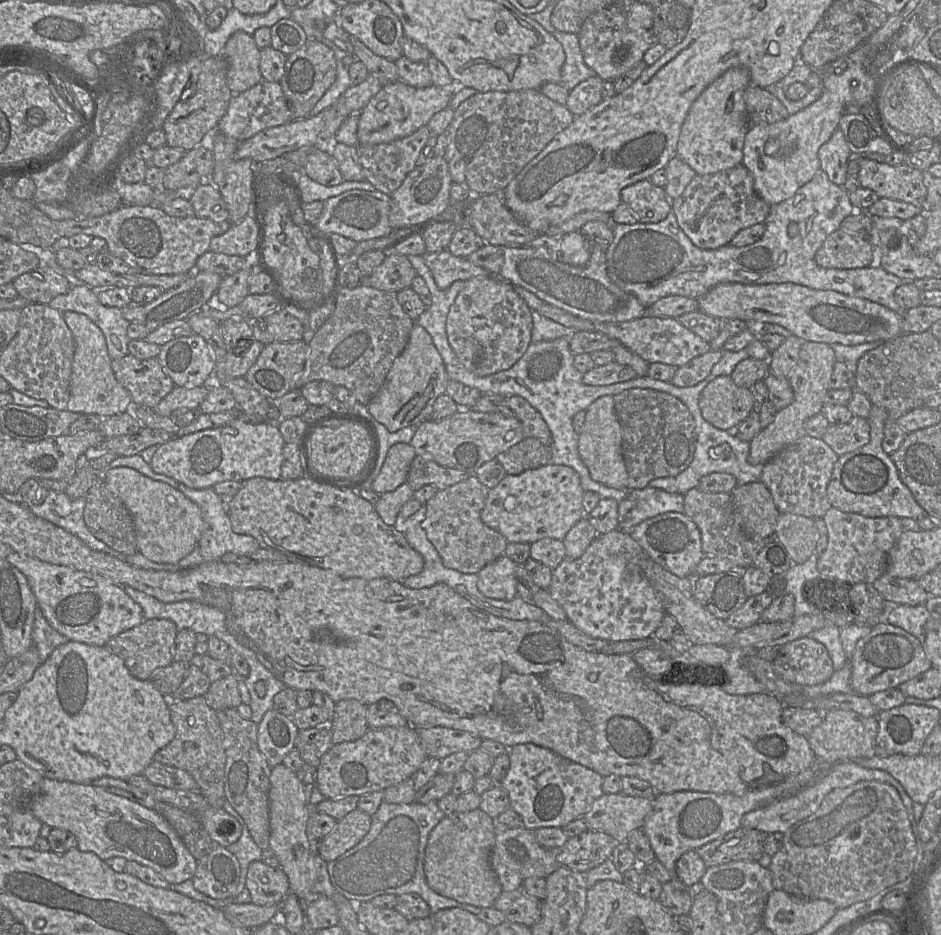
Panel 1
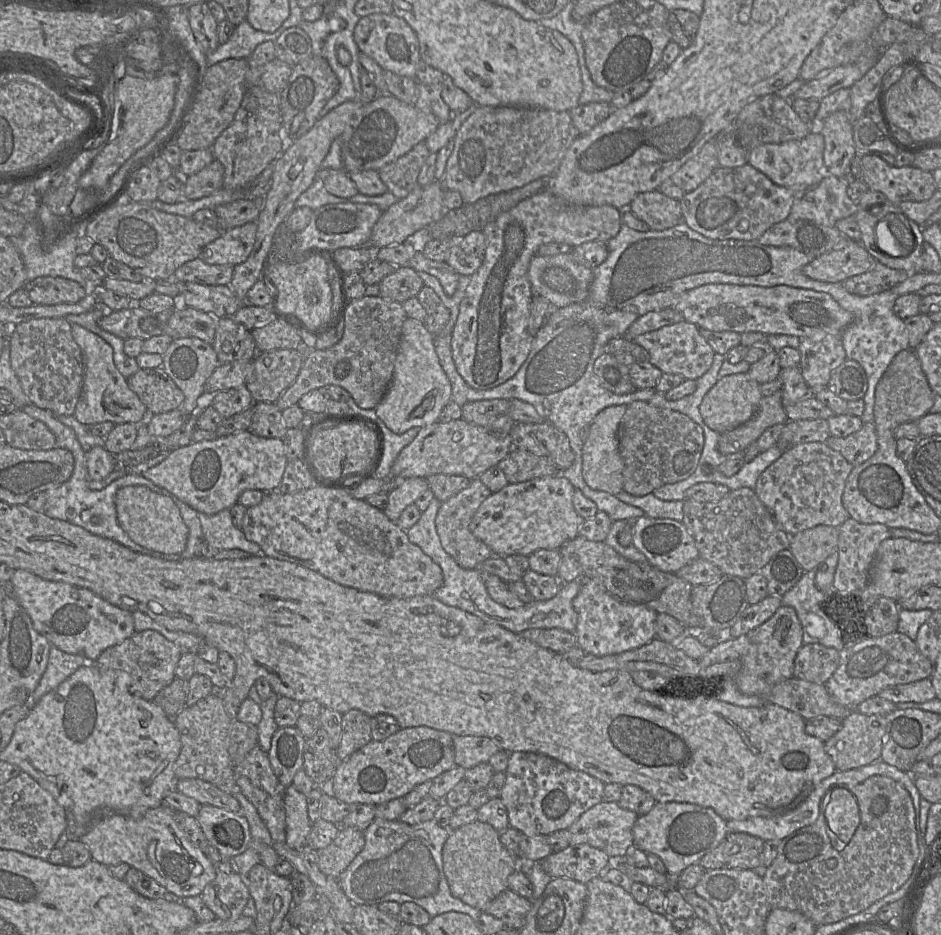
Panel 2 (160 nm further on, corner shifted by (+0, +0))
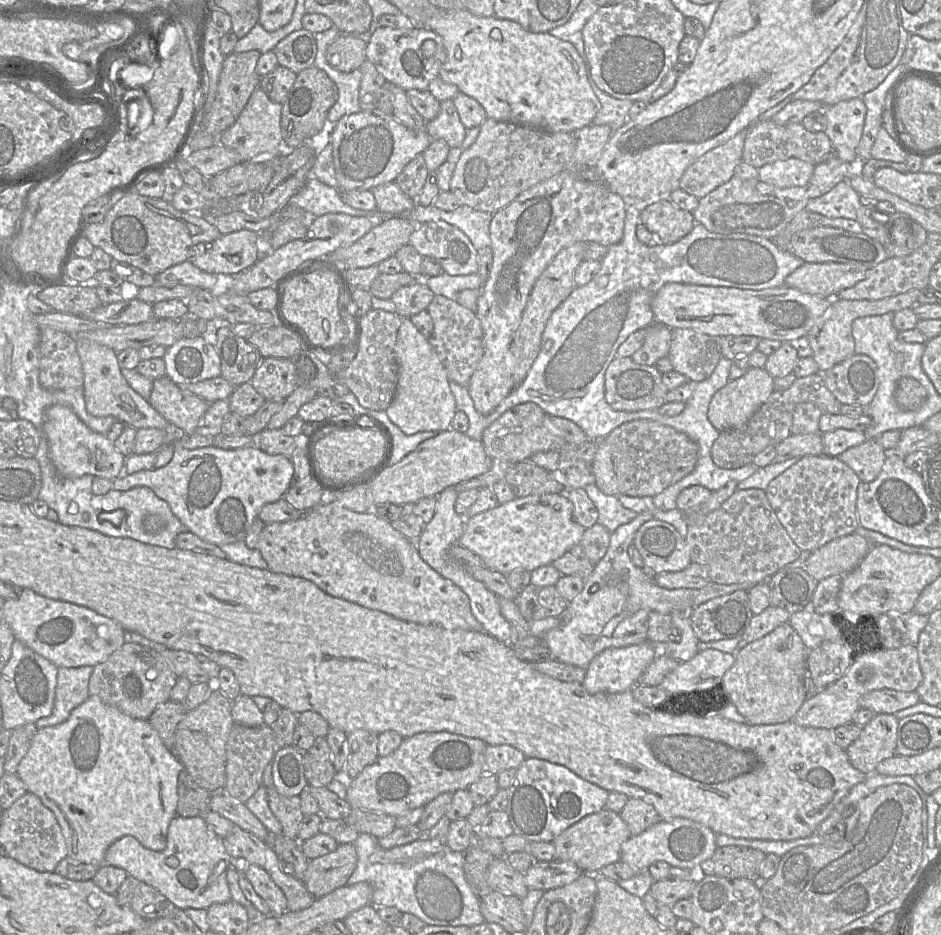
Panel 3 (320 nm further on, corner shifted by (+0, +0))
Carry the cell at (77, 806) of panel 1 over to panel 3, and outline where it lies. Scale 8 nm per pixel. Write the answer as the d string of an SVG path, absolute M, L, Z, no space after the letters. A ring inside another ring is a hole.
M181 817L171 820L163 851L144 847L135 837L126 835L114 841L105 853L104 864L122 868L128 875L158 890L178 909L207 909L214 903L232 899L227 882L231 863L223 839L209 829L202 817Z

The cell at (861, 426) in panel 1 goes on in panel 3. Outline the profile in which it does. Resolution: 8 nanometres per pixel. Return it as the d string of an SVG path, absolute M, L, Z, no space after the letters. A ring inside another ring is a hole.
M868 438L862 444L845 450L837 458L850 467L861 482L868 483L881 472L887 453L876 439Z

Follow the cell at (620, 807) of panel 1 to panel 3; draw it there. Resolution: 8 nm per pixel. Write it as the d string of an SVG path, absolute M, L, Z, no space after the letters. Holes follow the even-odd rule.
M603 808L583 817L552 841L555 846L555 859L573 862L584 873L597 874L604 866L620 860L621 846L630 836L632 835L628 826L620 814Z

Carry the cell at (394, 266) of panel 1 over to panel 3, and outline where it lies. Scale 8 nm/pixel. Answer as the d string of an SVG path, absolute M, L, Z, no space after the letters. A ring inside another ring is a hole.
M421 280L398 289L391 297L396 312L402 317L411 317L427 309L435 294Z

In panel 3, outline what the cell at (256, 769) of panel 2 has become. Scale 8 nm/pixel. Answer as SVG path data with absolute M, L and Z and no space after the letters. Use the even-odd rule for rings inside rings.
M266 787L269 807L282 826L282 835L298 839L299 829L304 818L300 796L284 796L273 787Z

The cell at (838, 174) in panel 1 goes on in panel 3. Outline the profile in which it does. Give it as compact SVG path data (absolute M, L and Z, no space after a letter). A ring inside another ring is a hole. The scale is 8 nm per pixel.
M852 98L841 101L823 109L826 117L824 133L833 145L833 154L851 165L858 163L857 148L862 136L867 108L862 98Z

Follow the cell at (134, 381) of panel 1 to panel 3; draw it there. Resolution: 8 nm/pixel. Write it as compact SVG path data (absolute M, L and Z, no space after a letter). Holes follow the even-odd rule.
M167 376L153 380L149 403L185 434L194 434L210 403L183 389Z

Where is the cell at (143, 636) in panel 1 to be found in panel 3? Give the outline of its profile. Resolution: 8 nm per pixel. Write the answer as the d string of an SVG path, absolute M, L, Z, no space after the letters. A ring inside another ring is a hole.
M124 642L106 660L93 667L89 680L89 696L114 706L124 714L148 720L157 705L170 699L178 677L159 653L134 642Z

